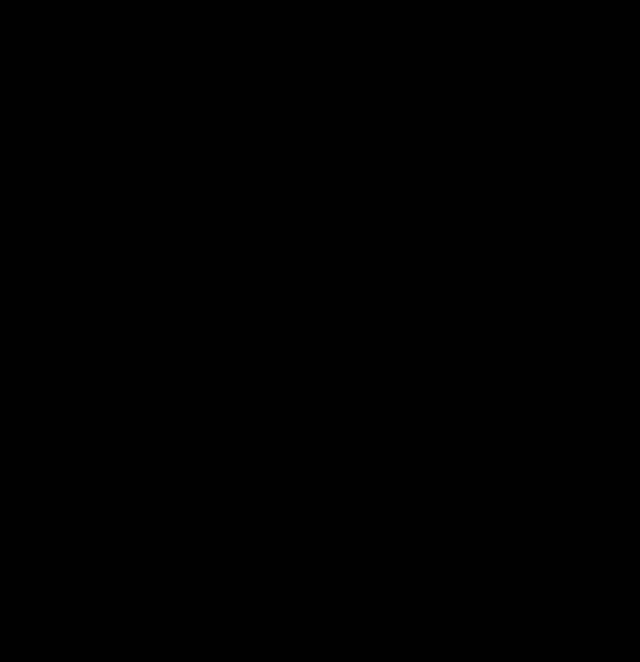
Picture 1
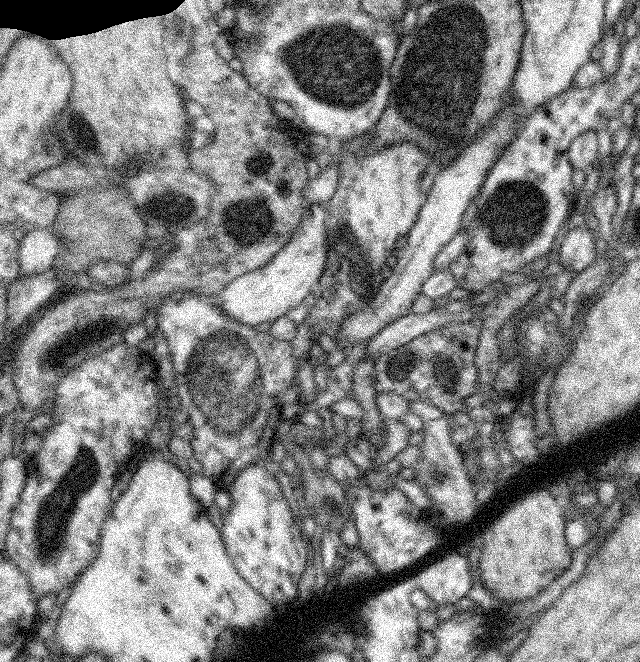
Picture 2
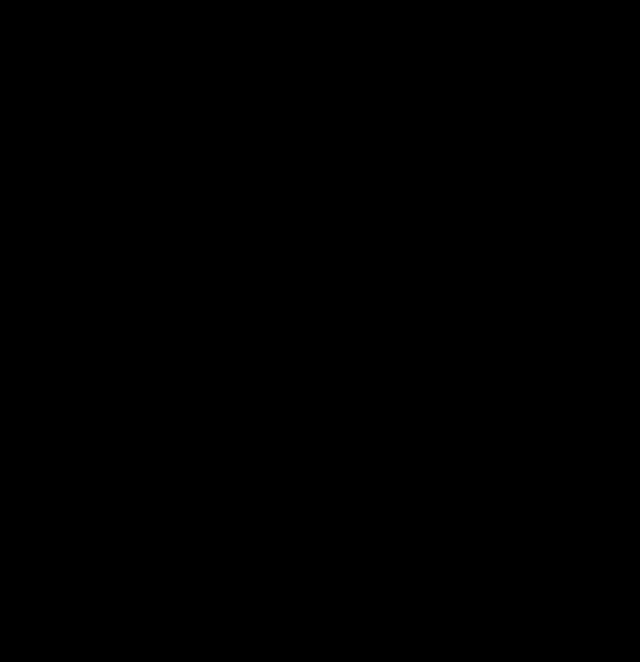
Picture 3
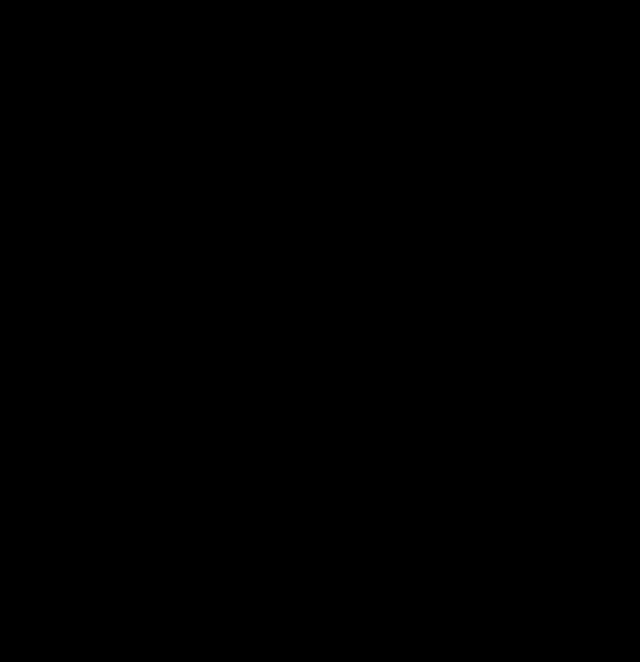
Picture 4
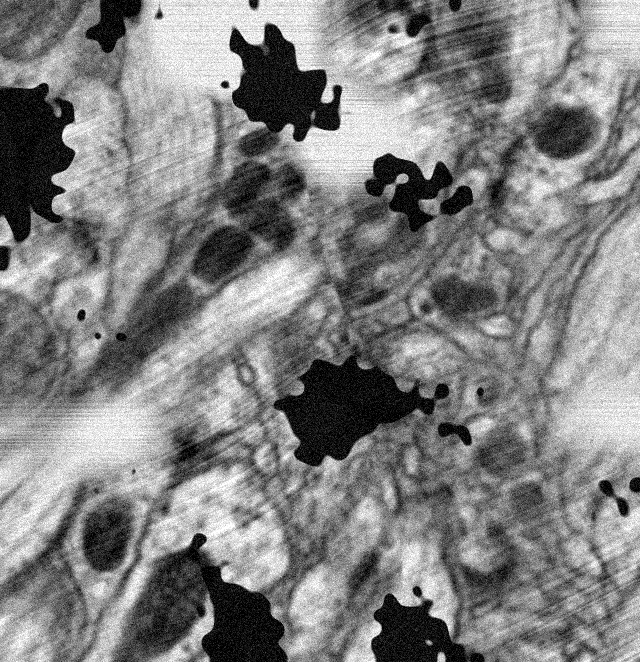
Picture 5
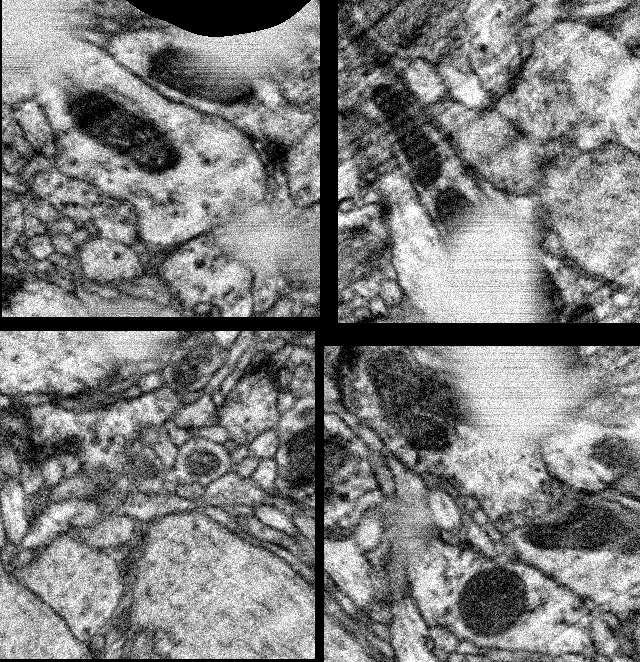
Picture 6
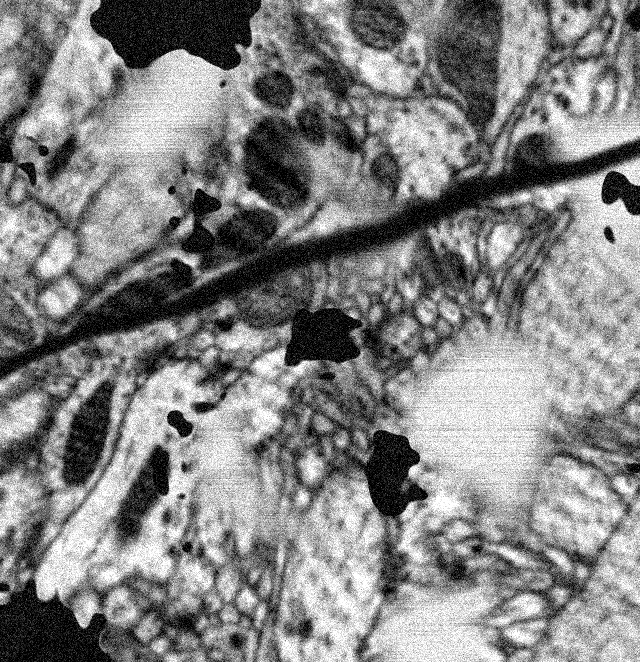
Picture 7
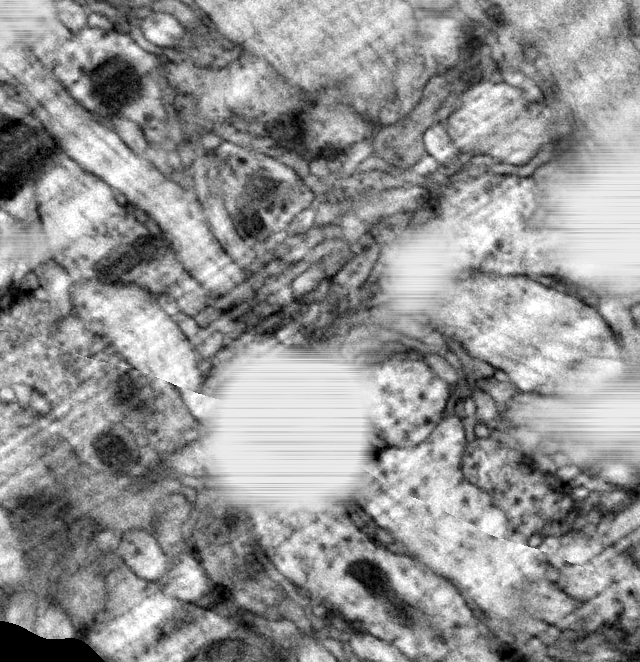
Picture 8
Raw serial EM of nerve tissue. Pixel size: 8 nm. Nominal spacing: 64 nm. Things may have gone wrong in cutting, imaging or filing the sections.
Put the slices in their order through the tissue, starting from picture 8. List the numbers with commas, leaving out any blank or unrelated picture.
8, 2, 7, 6, 5

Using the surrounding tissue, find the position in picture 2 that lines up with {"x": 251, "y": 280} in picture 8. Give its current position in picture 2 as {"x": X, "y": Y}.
{"x": 348, "y": 363}

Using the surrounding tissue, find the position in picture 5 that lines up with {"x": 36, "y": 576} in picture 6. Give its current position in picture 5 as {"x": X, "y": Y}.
{"x": 626, "y": 561}

